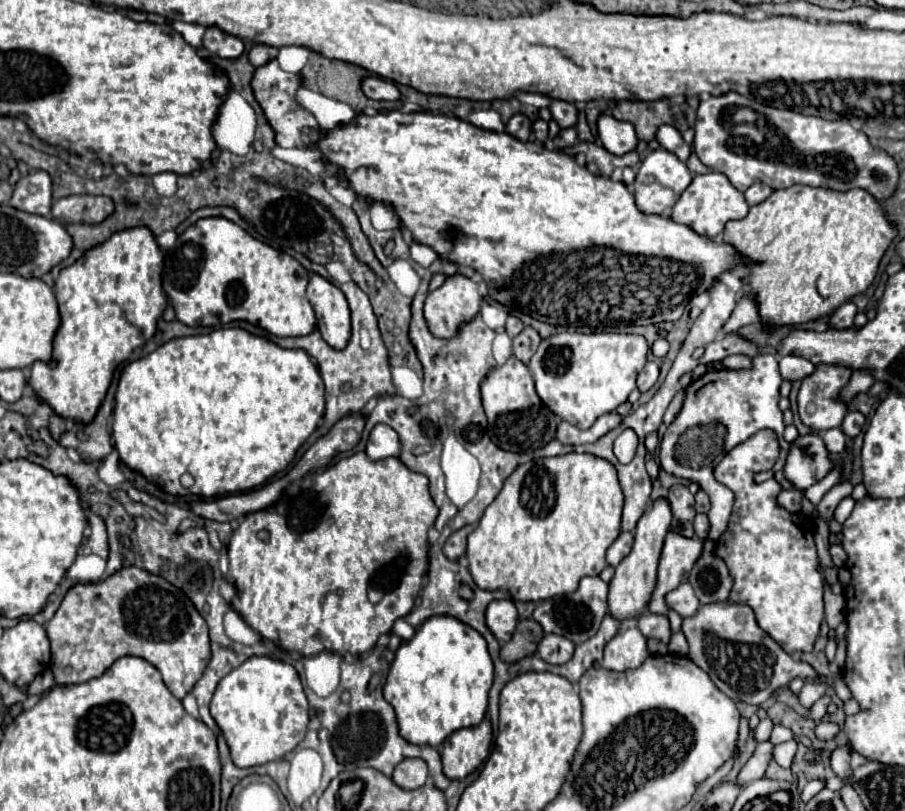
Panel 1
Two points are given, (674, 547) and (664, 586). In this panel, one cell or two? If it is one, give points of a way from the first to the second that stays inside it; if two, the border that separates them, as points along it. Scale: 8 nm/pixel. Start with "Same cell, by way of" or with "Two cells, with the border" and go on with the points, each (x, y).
Same cell, by way of (663, 578)

